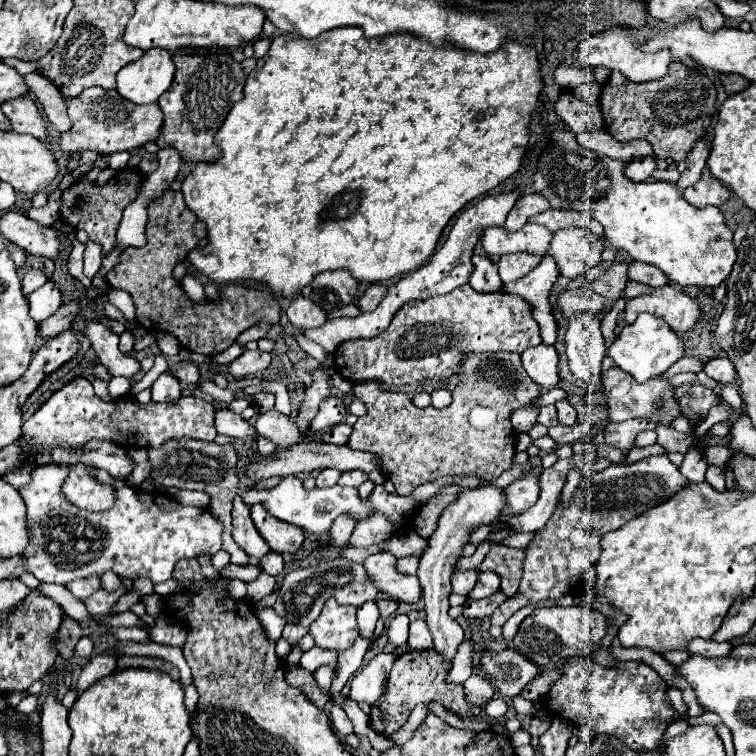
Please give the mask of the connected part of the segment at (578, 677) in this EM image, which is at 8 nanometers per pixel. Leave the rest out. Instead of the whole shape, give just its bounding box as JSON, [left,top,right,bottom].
[546,656,678,750]

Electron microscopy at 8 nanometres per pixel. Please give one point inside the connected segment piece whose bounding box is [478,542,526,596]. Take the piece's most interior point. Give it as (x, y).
(506, 561)

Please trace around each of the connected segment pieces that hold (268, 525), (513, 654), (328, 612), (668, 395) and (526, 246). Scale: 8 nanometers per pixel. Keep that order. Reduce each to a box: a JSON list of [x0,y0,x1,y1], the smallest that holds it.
[[252,504,304,554],[480,648,538,698],[308,600,358,652],[602,370,684,424],[482,222,552,256]]

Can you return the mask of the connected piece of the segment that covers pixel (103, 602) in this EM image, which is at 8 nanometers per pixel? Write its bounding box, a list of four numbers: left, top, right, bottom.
[84,588,120,616]

